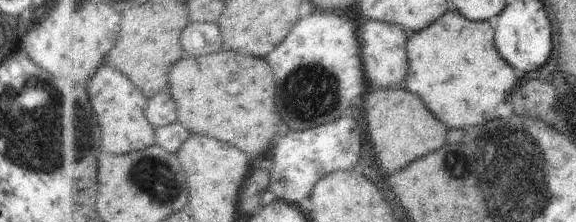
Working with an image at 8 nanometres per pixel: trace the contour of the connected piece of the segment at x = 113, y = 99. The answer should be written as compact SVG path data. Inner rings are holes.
M110 65L102 66L89 85L89 93L92 94L92 105L96 109L104 131L102 142L104 151L128 154L158 145L157 128L151 124L146 113L150 98L126 72L117 67L110 67Z

